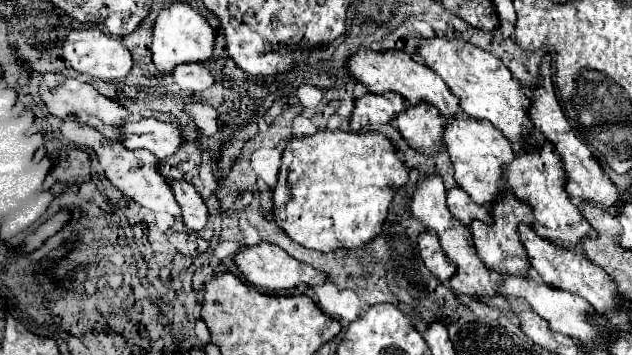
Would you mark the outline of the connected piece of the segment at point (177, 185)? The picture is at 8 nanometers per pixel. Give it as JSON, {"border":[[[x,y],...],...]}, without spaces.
{"border":[[[171,181],[175,201],[181,205],[181,219],[189,231],[201,231],[207,223],[207,207],[197,189],[187,181]]]}

